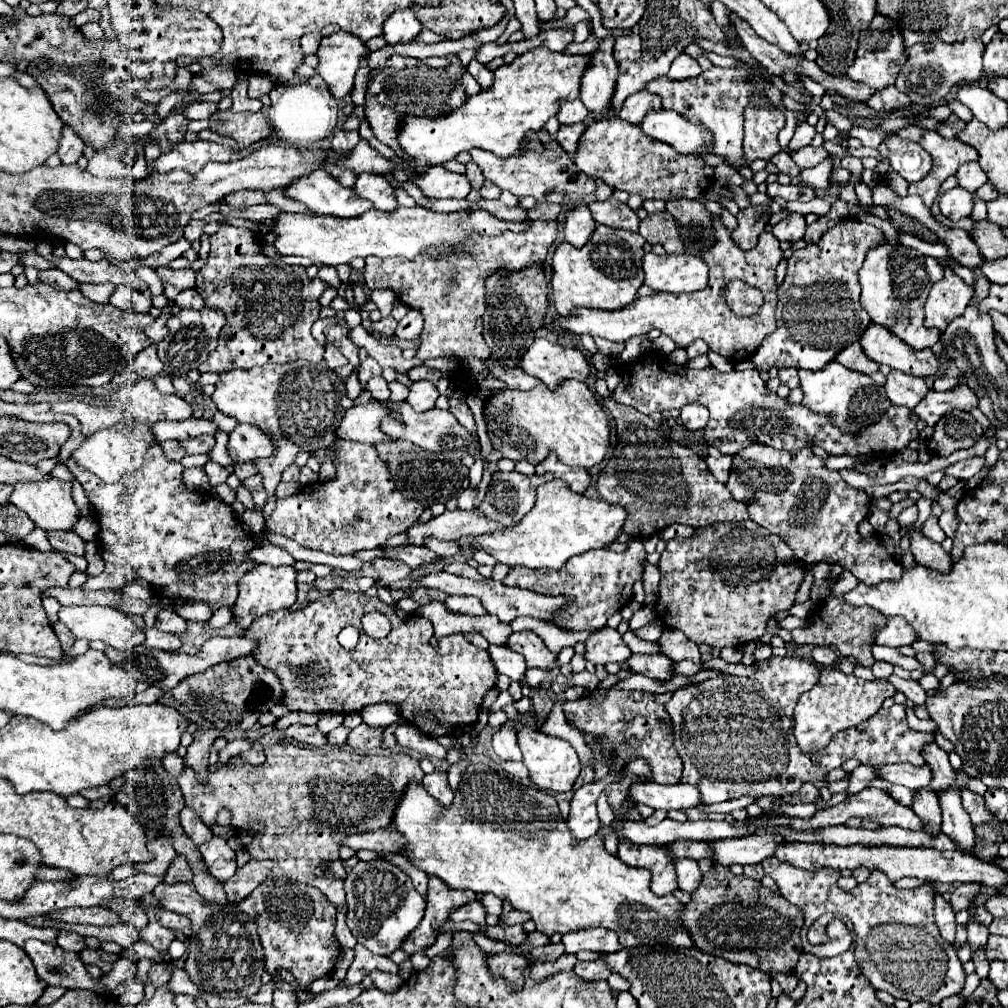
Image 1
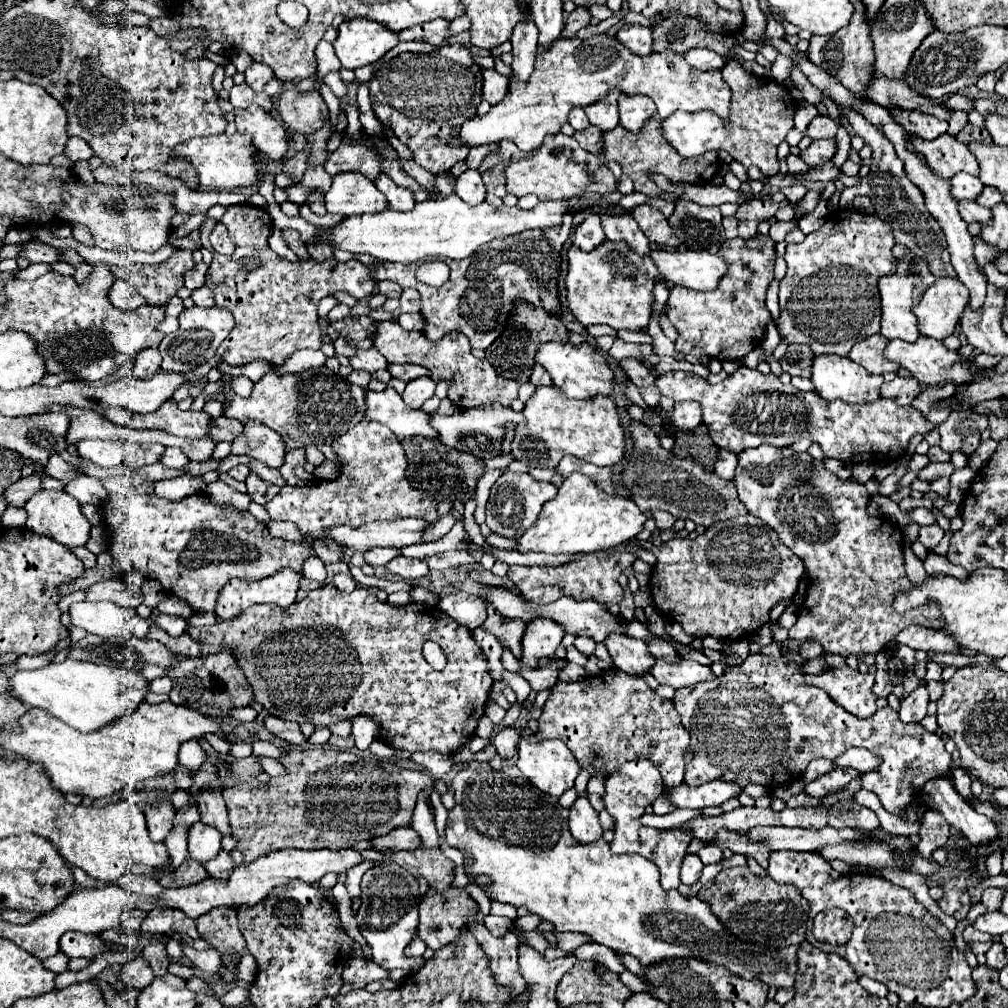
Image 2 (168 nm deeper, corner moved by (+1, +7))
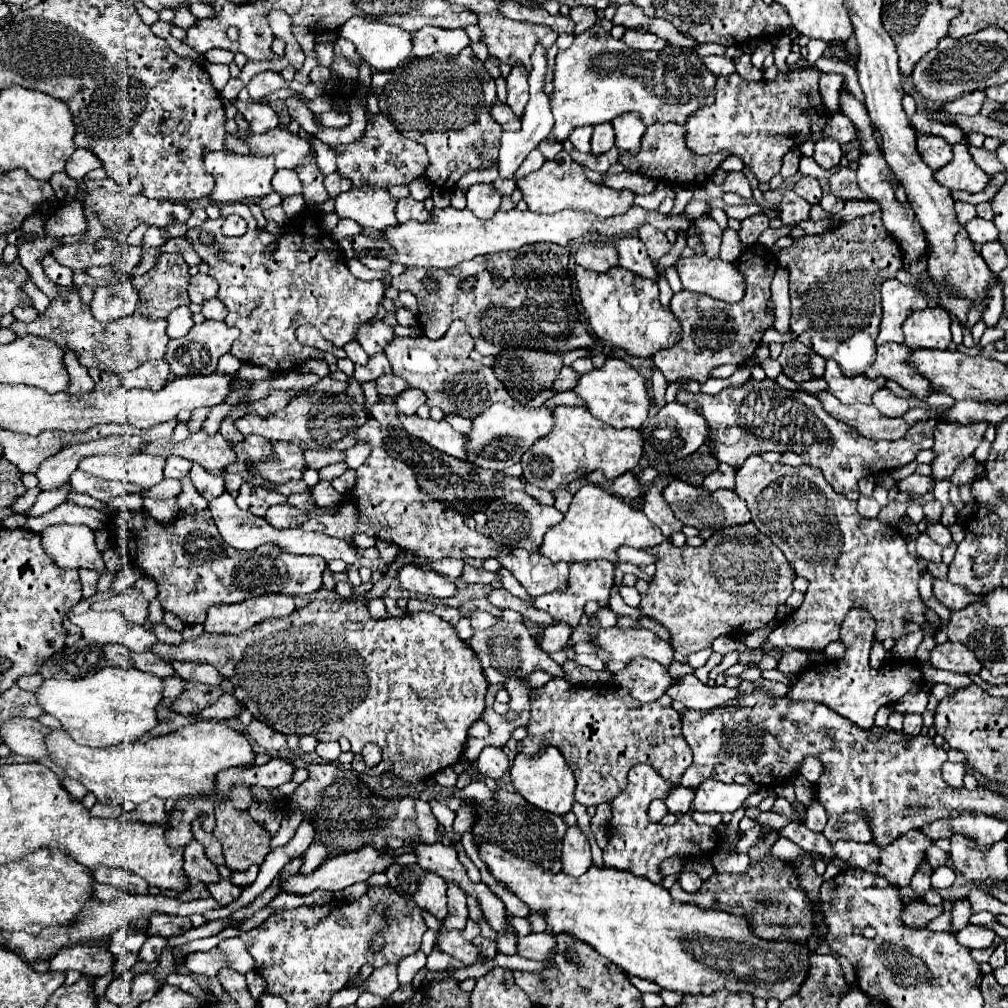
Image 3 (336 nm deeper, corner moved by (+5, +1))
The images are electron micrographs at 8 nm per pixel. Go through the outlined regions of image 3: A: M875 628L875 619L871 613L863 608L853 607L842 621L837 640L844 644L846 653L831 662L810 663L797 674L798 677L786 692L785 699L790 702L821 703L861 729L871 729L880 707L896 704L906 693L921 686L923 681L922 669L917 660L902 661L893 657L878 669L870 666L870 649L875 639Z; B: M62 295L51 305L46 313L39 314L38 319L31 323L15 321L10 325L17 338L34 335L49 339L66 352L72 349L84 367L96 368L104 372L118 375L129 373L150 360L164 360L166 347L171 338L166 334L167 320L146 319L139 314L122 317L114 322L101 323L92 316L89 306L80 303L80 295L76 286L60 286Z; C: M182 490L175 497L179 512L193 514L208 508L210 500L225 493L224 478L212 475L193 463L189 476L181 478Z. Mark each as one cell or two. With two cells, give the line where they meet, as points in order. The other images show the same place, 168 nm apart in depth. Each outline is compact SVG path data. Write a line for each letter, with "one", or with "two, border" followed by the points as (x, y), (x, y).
A: one
B: one
C: two, border (189, 475), (193, 487), (208, 502)

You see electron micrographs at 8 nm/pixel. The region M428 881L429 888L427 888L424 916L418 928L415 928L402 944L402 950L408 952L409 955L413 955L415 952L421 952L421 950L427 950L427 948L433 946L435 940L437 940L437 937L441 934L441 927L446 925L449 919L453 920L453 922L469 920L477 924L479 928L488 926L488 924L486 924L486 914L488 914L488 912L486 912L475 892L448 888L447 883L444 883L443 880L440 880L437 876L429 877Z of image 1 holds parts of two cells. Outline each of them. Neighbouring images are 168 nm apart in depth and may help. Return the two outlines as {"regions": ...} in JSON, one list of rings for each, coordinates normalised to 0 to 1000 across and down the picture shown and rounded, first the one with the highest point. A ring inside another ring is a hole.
{"regions":[[[[434,869],[426,870],[425,874],[421,909],[415,921],[412,921],[399,937],[399,942],[406,947],[430,938],[438,927],[438,920],[442,918],[447,906],[474,891],[469,884],[444,881],[443,876]]],[[[475,891],[471,892],[470,895],[461,897],[457,902],[451,903],[447,906],[446,912],[449,915],[458,915],[465,913],[475,919],[475,921],[481,921],[482,917],[482,905],[479,897],[475,894]]]]}

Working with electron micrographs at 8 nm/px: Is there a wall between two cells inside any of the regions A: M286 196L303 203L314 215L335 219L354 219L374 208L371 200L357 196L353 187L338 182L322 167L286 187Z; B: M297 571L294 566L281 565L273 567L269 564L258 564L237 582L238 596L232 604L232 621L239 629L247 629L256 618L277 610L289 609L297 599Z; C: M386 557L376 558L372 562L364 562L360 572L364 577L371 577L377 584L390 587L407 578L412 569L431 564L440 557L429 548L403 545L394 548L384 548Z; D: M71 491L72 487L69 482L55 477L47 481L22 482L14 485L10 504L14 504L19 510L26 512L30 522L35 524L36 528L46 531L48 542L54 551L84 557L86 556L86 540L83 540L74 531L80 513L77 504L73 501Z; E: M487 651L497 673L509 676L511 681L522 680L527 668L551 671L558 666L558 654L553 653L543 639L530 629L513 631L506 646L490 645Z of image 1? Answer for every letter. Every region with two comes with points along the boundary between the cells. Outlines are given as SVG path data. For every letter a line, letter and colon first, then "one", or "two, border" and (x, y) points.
A: one
B: one
C: two, border (386, 557), (399, 559), (411, 569)
D: two, border (73, 531), (49, 530), (46, 532)
E: two, border (506, 644), (522, 657), (527, 667)

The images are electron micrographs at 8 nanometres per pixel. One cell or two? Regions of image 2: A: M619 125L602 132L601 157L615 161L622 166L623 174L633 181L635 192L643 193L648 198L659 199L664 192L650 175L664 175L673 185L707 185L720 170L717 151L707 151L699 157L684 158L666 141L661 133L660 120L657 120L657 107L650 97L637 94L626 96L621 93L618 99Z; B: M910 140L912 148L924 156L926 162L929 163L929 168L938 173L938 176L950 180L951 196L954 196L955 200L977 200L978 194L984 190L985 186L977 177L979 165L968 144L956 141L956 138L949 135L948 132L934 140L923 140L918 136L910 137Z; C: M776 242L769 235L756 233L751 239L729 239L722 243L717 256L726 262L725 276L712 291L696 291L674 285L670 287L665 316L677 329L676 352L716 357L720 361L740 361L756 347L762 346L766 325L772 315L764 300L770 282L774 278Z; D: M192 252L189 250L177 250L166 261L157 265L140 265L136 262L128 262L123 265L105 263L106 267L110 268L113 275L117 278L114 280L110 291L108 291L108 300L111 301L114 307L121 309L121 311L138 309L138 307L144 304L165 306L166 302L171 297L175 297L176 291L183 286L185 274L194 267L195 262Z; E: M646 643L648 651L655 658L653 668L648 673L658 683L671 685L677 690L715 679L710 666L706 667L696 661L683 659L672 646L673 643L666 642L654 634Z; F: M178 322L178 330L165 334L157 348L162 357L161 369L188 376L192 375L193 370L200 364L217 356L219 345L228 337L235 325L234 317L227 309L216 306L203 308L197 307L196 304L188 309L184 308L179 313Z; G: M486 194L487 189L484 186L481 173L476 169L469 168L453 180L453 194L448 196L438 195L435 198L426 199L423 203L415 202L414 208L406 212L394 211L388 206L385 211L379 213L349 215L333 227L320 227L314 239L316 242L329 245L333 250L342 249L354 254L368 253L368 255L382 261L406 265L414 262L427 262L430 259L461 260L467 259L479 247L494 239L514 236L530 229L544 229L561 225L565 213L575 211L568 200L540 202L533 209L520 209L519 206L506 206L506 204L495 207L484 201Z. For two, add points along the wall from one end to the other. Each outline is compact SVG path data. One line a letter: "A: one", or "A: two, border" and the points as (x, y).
A: two, border (655, 117), (650, 117), (638, 131), (628, 131), (619, 125)
B: two, border (976, 176), (966, 171), (960, 171), (949, 179)
C: one
D: two, border (117, 278), (124, 278), (146, 303)
E: two, border (655, 658), (661, 656), (669, 662), (681, 658)
F: one
G: two, border (453, 194), (457, 194), (468, 204), (473, 205), (483, 201)

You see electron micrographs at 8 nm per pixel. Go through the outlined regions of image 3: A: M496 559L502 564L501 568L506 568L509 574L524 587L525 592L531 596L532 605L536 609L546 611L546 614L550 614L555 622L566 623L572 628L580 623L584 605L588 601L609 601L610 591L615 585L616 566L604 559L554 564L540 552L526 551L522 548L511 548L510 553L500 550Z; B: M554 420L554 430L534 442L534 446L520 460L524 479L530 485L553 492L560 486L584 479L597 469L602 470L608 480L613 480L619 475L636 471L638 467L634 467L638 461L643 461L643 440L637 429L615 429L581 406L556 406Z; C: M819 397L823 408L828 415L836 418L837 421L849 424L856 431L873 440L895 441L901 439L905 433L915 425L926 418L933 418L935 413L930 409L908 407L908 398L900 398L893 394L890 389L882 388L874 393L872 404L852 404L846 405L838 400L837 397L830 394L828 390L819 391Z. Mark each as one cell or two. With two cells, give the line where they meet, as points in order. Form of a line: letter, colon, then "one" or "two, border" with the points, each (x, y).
A: two, border (569, 564), (568, 579), (564, 588), (545, 592), (531, 598)
B: one
C: two, border (873, 403), (873, 406), (881, 414), (890, 417), (899, 416), (910, 408)

